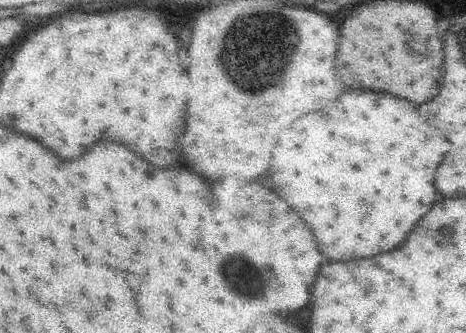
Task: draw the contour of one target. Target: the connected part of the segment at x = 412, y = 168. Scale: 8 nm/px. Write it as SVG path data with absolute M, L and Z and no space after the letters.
M348 90L340 94L326 112L310 114L310 120L302 120L298 128L290 128L286 132L286 140L278 144L278 152L274 152L274 168L270 168L270 180L274 186L276 196L280 196L294 212L300 214L300 218L306 222L310 232L314 232L314 238L318 242L318 250L332 262L348 262L348 260L364 260L372 256L380 256L382 252L392 252L394 248L400 248L408 234L414 230L414 226L424 218L424 214L434 206L436 202L436 188L434 188L434 172L442 164L444 154L450 150L450 144L446 138L430 124L426 124L426 118L422 118L406 100L388 96L388 94L376 94L376 92L362 92L362 90Z

